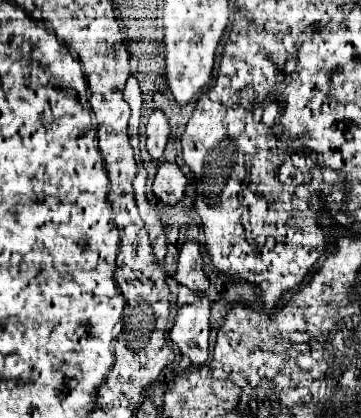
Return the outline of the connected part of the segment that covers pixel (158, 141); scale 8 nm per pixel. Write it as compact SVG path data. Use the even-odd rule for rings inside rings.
M155 110L147 122L147 152L151 156L151 160L161 160L165 144L171 136L169 130L169 122L167 116L161 110Z

